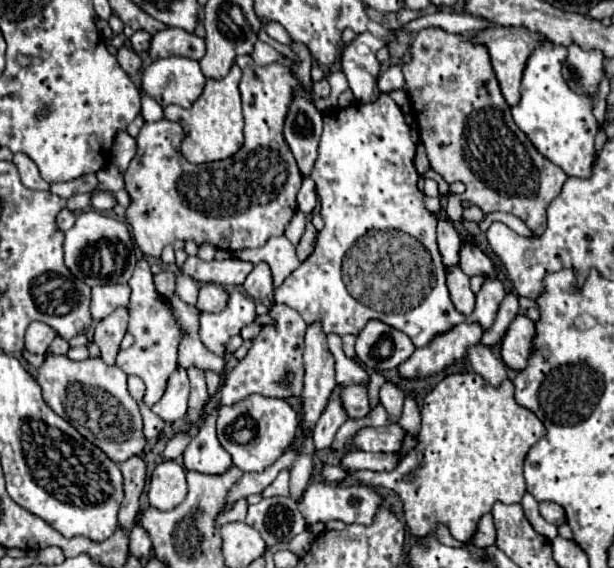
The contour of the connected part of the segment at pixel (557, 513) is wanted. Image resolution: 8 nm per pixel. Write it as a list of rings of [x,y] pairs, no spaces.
[[[540,502],[540,514],[546,522],[560,526],[562,522],[566,522],[566,514],[564,508],[558,506],[556,502]]]

